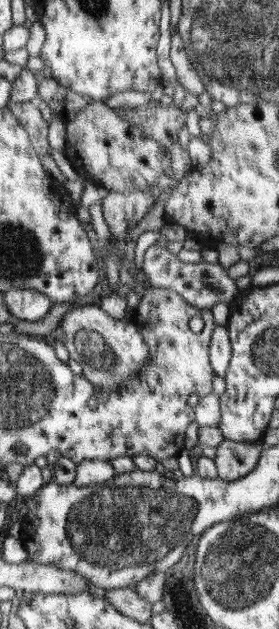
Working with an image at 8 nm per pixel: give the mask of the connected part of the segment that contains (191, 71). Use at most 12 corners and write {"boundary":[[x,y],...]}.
{"boundary":[[171,32],[170,58],[187,93],[206,88],[184,51],[184,40]]}

